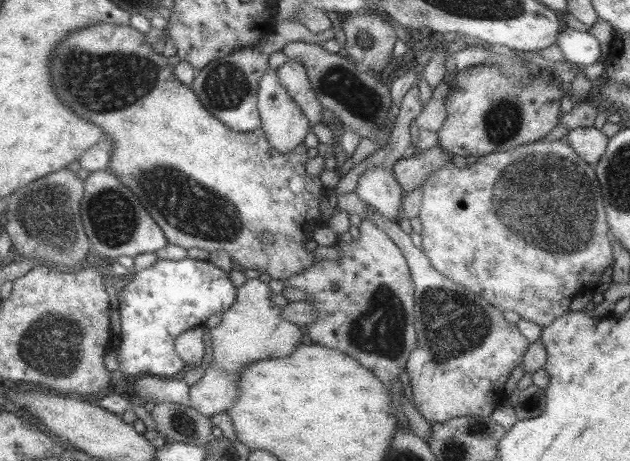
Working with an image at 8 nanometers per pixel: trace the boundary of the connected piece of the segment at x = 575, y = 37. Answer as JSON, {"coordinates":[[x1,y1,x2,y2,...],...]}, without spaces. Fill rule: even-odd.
{"coordinates":[[567,27,558,34,555,44,560,48,564,59,578,67,596,63,600,55,598,40,587,31,578,32]]}

